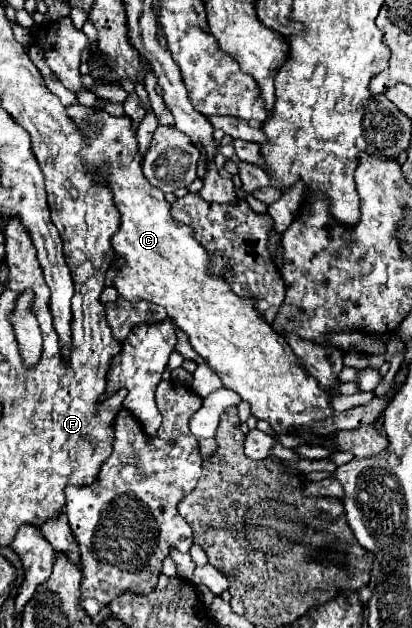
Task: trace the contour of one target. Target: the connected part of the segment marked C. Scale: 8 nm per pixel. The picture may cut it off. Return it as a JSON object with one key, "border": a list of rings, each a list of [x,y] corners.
{"border":[[[81,104],[69,106],[67,110],[69,116],[77,120],[79,130],[91,136],[91,144],[81,150],[87,168],[97,174],[101,164],[109,164],[107,182],[113,190],[115,206],[121,212],[121,226],[113,236],[113,246],[117,256],[127,260],[113,282],[117,292],[129,302],[149,300],[161,304],[175,326],[189,336],[193,350],[217,372],[223,386],[239,392],[239,396],[251,404],[251,414],[257,420],[269,422],[277,436],[295,434],[309,446],[327,442],[327,448],[351,452],[355,458],[381,454],[387,448],[387,440],[371,424],[337,432],[335,438],[323,438],[307,430],[313,422],[325,422],[325,418],[333,416],[331,396],[319,388],[295,352],[291,352],[287,340],[279,336],[255,308],[255,298],[237,296],[221,272],[211,272],[213,256],[195,240],[191,226],[171,216],[171,204],[163,198],[163,192],[153,188],[143,176],[137,140],[131,132],[131,118],[117,118],[101,108]]]}

